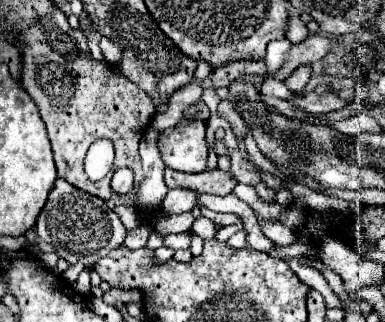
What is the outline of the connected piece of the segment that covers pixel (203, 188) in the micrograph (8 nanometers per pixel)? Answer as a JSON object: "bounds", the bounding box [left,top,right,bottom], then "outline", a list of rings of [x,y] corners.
{"bounds":[164,168,238,196],"outline":[[[172,168],[164,170],[164,180],[168,188],[190,188],[196,192],[206,192],[206,194],[216,194],[216,196],[226,196],[234,190],[238,180],[230,176],[228,172],[222,170],[210,170],[202,174],[182,174]]]}

